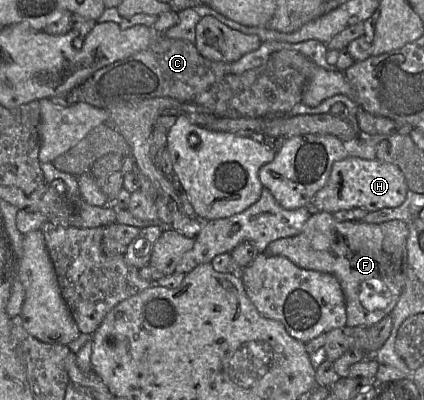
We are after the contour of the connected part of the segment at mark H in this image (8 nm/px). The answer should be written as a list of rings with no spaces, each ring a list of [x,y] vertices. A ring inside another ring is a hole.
[[[348,156],[333,164],[326,184],[316,193],[310,206],[314,212],[330,214],[355,208],[374,212],[400,206],[406,198],[407,191],[404,175],[396,165],[378,159],[365,160]]]

